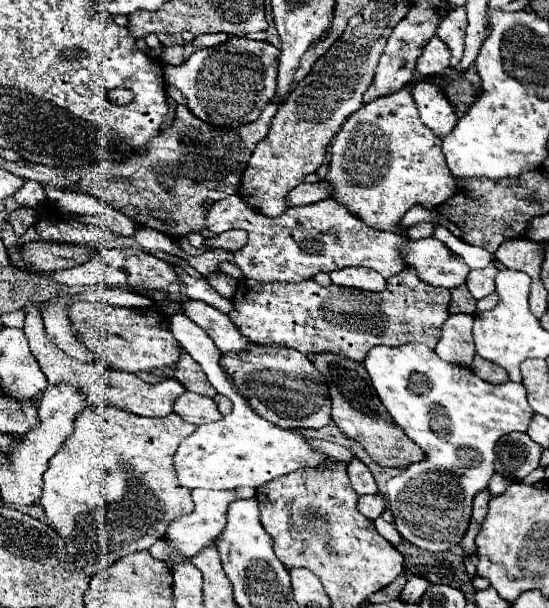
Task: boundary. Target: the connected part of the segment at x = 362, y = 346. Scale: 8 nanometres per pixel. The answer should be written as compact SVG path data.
M404 268L400 274L388 278L388 288L384 292L366 292L336 284L322 288L314 280L306 280L302 284L260 284L256 280L242 278L234 294L236 310L230 314L230 320L254 344L286 346L306 356L330 352L354 362L364 362L366 352L380 344L400 346L406 342L418 342L434 348L440 338L440 326L448 316L448 302L450 302L450 290L426 284L424 280L418 278L418 272L414 272L414 268Z

